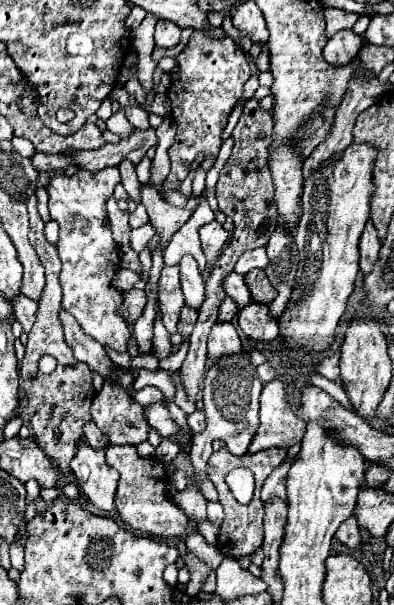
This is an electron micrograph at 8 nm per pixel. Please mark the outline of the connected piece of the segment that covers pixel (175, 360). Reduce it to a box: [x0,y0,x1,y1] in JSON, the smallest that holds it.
[159,339,190,371]

